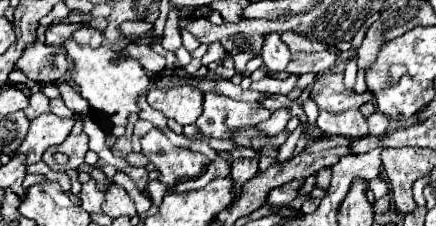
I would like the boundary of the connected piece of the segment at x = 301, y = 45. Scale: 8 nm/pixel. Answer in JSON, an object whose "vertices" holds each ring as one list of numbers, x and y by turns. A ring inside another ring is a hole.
{"vertices":[[282,32,282,42,290,48,290,52,322,52,322,50,326,50,326,44,312,42,310,38,296,34,296,32]]}

